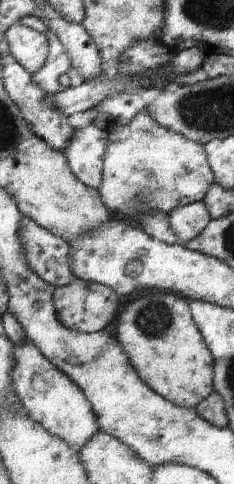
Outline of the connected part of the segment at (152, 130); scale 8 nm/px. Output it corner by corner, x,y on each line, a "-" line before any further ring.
146,109
139,111
128,123
110,121
105,130
107,148
103,161
102,183
98,191
104,205
115,217
132,220
136,213
142,213
144,210
160,210
169,215
177,207
202,202
210,186
215,183
204,146
162,127
152,119

